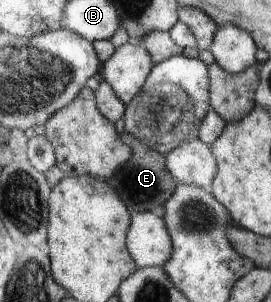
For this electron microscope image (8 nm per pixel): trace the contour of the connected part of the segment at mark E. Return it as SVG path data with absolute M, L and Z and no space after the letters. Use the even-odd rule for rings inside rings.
M126 130L122 132L120 138L124 144L130 142L133 155L129 162L120 166L112 176L112 180L118 180L116 192L120 192L120 196L124 196L124 204L128 204L128 208L132 208L134 213L148 212L154 208L163 207L163 204L166 204L171 195L175 194L181 183L171 175L171 172L168 172L166 157L140 142ZM126 192L128 192L128 198L126 198Z

